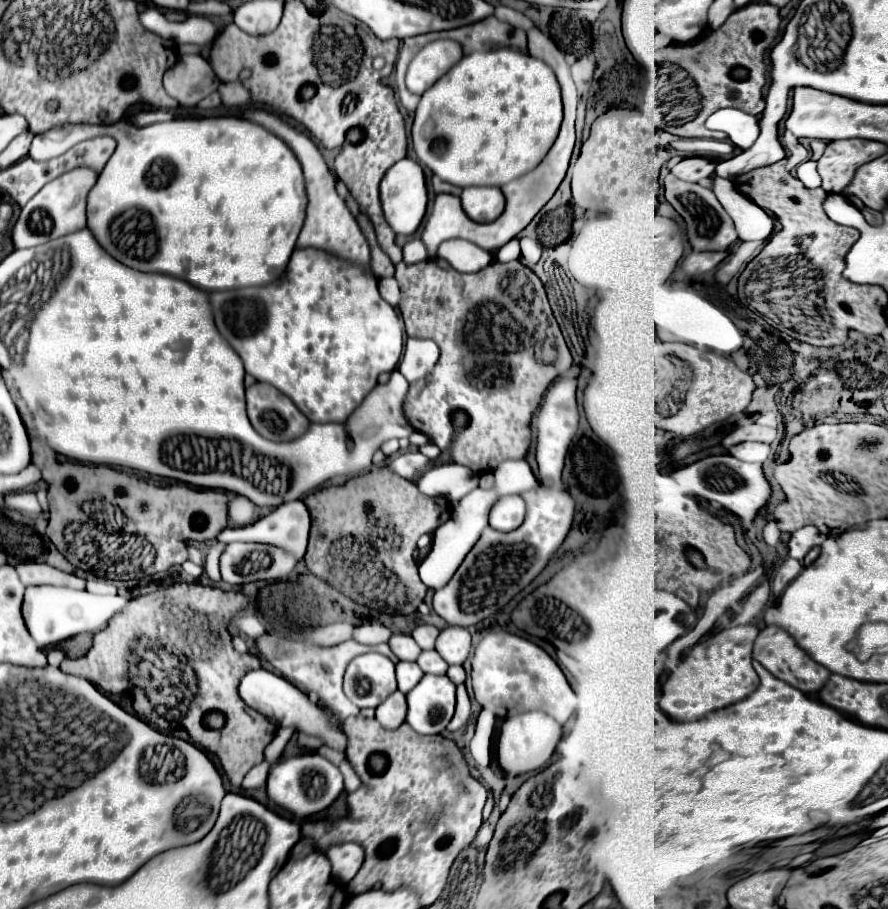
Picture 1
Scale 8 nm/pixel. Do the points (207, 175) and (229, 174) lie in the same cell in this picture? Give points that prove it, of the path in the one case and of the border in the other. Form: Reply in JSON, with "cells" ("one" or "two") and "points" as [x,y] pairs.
{"cells":"one","points":[[219,177]]}

